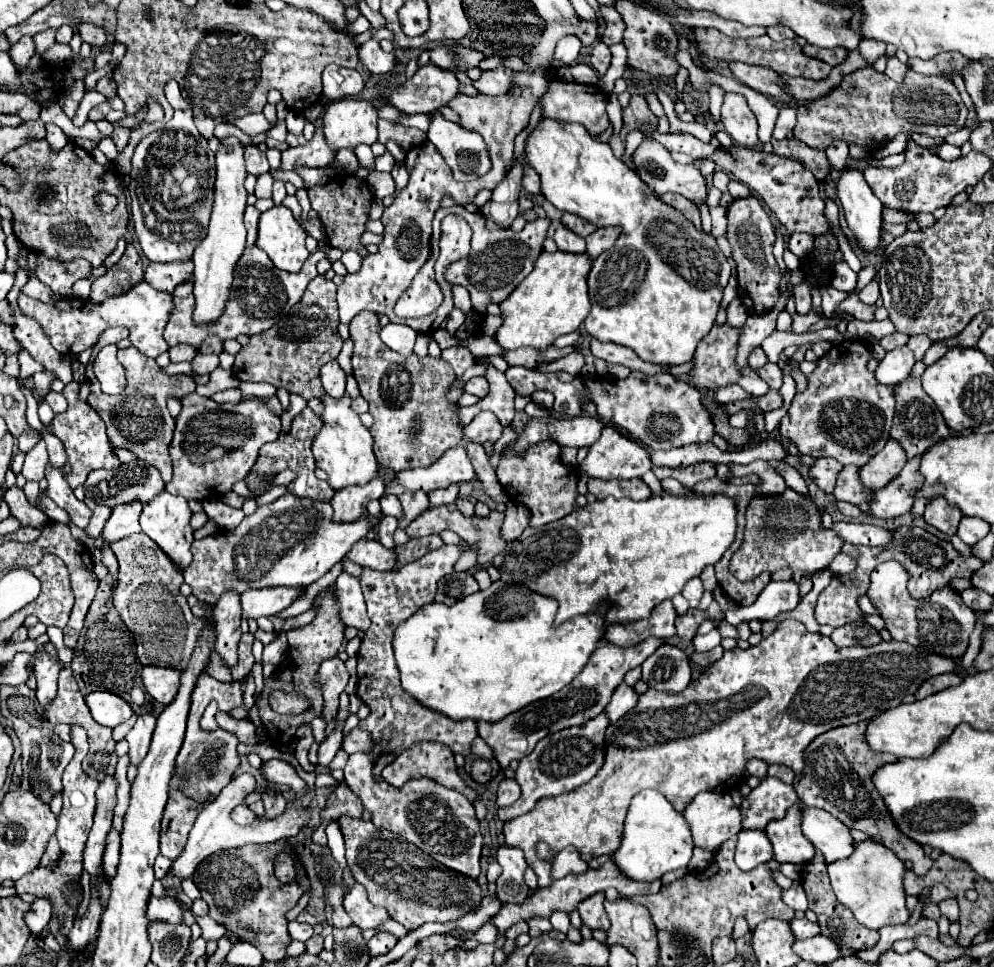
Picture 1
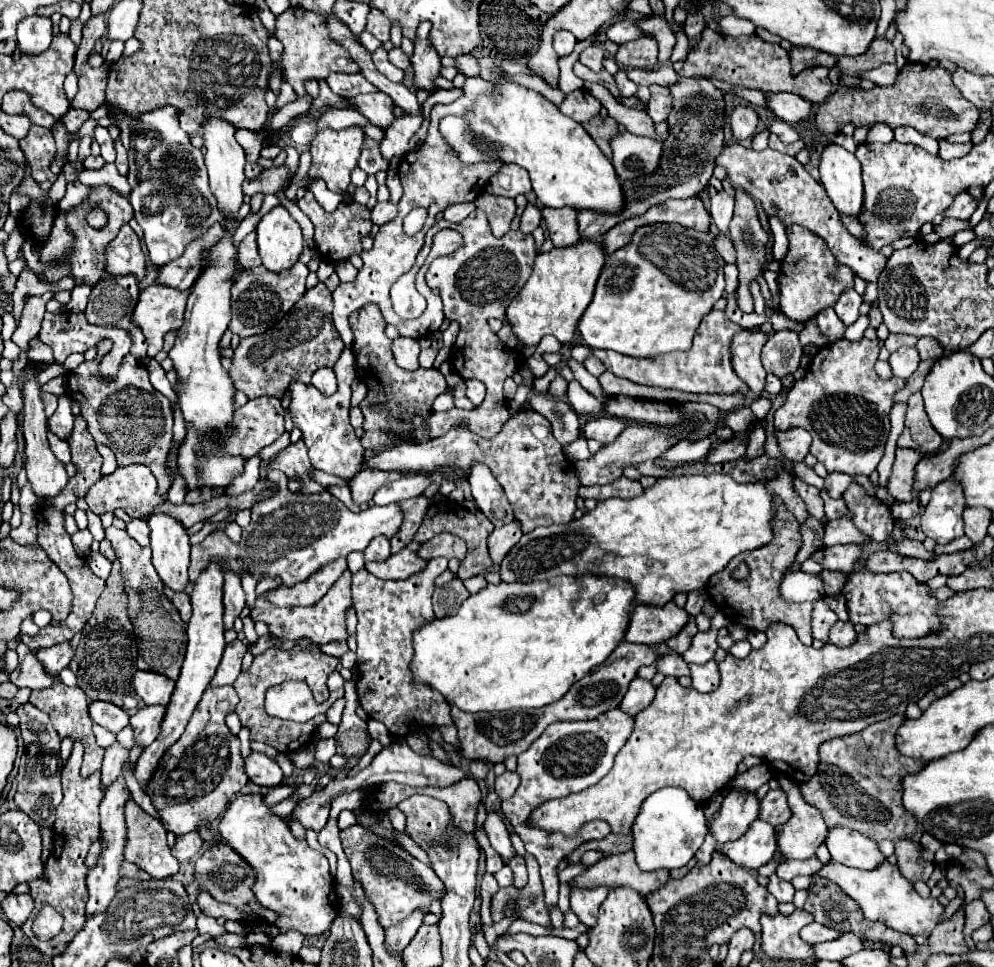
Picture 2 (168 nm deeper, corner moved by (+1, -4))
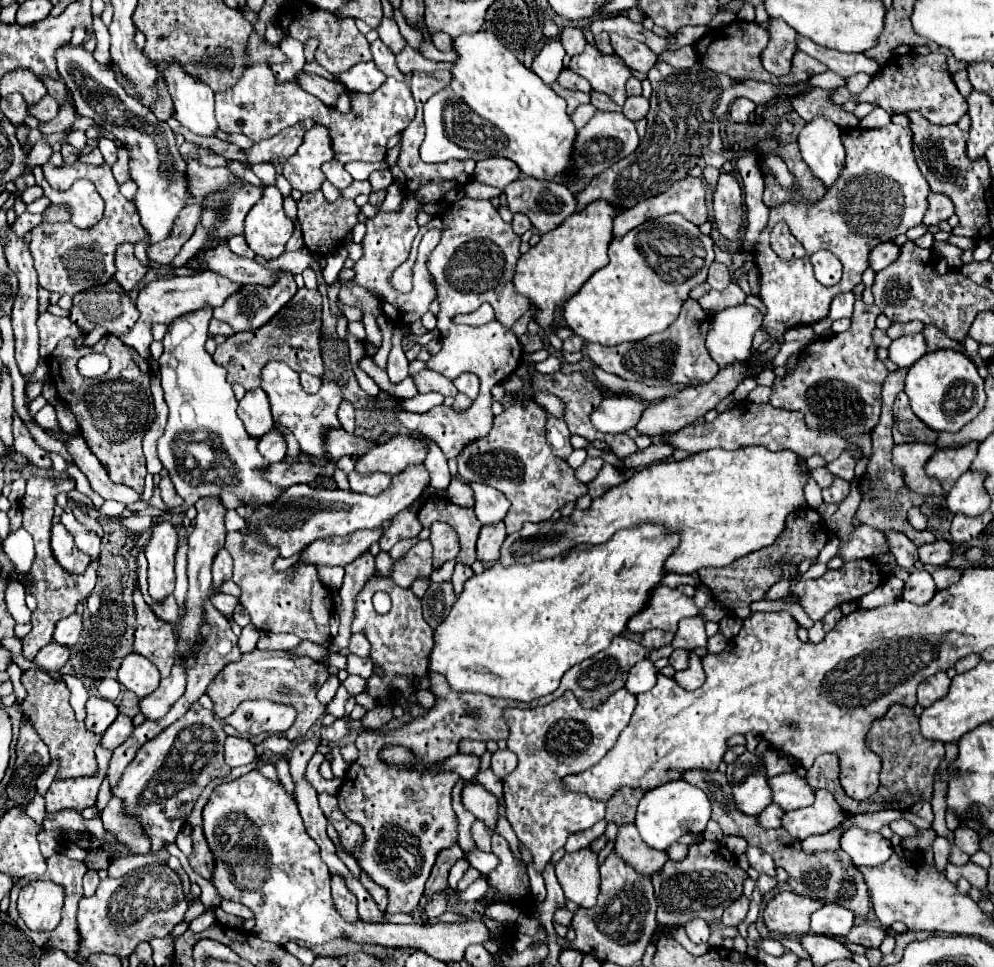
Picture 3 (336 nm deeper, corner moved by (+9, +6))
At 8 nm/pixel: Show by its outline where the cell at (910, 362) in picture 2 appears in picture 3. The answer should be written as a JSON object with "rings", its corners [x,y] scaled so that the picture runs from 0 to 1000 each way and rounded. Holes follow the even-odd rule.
{"rings":[[[915,345],[905,347],[893,358],[893,368],[903,381],[918,378],[926,368],[932,366],[932,356],[928,345]]]}

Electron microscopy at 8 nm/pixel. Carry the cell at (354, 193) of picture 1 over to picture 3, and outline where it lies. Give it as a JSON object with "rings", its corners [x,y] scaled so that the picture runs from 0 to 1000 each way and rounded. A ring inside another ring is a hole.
{"rings":[[[324,199],[304,201],[304,205],[298,209],[298,213],[300,213],[300,228],[304,230],[306,252],[310,259],[314,259],[320,265],[328,265],[334,259],[342,256],[346,250],[346,244],[360,230],[360,221],[362,221],[362,215],[356,211],[356,207],[340,205],[338,209],[328,209]]]}

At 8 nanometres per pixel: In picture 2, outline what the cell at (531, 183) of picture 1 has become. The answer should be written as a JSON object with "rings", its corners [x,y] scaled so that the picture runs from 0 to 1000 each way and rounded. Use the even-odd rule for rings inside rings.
{"rings":[[[505,170],[501,180],[497,180],[489,192],[491,201],[519,205],[521,201],[533,201],[533,184],[531,178],[519,170]]]}

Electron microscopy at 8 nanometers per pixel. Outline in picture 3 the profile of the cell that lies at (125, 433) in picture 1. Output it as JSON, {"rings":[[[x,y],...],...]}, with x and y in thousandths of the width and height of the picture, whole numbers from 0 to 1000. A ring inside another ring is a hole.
{"rings":[[[105,347],[93,360],[74,360],[74,352],[62,352],[56,364],[48,368],[50,391],[58,401],[58,410],[70,420],[82,443],[91,465],[107,480],[111,496],[127,501],[137,509],[145,507],[147,476],[143,469],[143,453],[155,434],[155,414],[151,405],[151,378],[135,360],[123,356],[115,347]],[[89,364],[101,364],[111,370],[111,383],[103,391],[85,391],[76,383],[76,372]]]}

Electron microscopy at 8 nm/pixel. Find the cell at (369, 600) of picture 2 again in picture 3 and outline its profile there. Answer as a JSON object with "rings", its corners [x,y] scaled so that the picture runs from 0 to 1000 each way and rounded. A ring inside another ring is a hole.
{"rings":[[[374,596],[366,604],[366,608],[360,612],[358,623],[356,623],[356,641],[354,641],[354,654],[366,654],[370,664],[374,666],[372,670],[372,680],[376,689],[382,689],[386,697],[374,697],[368,703],[368,718],[374,720],[378,726],[384,724],[394,724],[394,701],[398,699],[408,699],[410,705],[416,709],[421,701],[431,697],[431,676],[435,672],[435,649],[425,637],[425,625],[423,618],[412,610],[412,608],[402,608],[394,604],[392,598],[384,596]],[[386,610],[394,618],[394,629],[390,635],[380,635],[374,627],[374,616],[376,612]]]}

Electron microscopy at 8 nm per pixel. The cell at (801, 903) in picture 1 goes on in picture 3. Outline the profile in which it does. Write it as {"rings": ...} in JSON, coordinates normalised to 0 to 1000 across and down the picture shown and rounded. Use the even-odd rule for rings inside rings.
{"rings":[[[753,875],[751,885],[753,885],[755,896],[757,896],[763,904],[771,904],[771,906],[775,906],[775,908],[779,908],[779,906],[781,906],[779,891],[777,891],[777,887],[775,887],[771,881],[765,881],[765,877]]]}

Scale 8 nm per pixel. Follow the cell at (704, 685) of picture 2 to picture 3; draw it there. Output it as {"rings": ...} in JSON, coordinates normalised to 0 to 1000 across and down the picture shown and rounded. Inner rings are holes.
{"rings":[[[694,674],[694,683],[692,683],[692,691],[684,693],[678,697],[678,703],[688,709],[690,714],[700,714],[708,707],[710,699],[708,699],[708,691],[706,691],[706,680],[700,678],[698,674]]]}

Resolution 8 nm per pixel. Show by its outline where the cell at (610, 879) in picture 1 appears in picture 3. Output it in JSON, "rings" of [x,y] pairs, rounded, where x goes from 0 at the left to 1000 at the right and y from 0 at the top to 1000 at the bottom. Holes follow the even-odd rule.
{"rings":[[[638,852],[622,856],[618,883],[624,885],[632,896],[640,898],[640,902],[644,902],[646,906],[660,904],[672,889],[672,885],[668,881],[660,881],[658,877],[652,877],[644,869]]]}

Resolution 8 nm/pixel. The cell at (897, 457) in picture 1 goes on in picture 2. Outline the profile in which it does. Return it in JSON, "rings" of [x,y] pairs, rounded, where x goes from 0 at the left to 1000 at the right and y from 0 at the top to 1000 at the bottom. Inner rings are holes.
{"rings":[[[901,463],[901,478],[897,484],[897,492],[893,496],[893,509],[903,517],[903,519],[915,519],[915,517],[926,517],[924,511],[920,509],[920,486],[922,480],[926,478],[928,469],[924,465],[913,465],[913,463]]]}

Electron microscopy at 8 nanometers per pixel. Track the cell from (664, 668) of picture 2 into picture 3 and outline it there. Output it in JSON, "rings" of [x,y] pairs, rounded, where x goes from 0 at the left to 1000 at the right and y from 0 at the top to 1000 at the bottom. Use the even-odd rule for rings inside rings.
{"rings":[[[678,672],[674,678],[674,687],[680,693],[688,693],[692,689],[692,674],[690,672]]]}

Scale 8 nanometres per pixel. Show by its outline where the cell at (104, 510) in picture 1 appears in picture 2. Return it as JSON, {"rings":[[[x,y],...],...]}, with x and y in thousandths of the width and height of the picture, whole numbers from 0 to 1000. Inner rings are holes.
{"rings":[[[78,548],[72,552],[72,563],[76,573],[80,573],[80,577],[87,577],[87,573],[91,573],[91,563],[93,563],[93,552],[89,548]]]}

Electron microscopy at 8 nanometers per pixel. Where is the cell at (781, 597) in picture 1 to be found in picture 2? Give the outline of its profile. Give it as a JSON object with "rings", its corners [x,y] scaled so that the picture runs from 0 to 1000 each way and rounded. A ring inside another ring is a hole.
{"rings":[[[793,592],[785,604],[785,616],[797,623],[815,620],[821,623],[829,616],[829,602],[823,594]]]}

